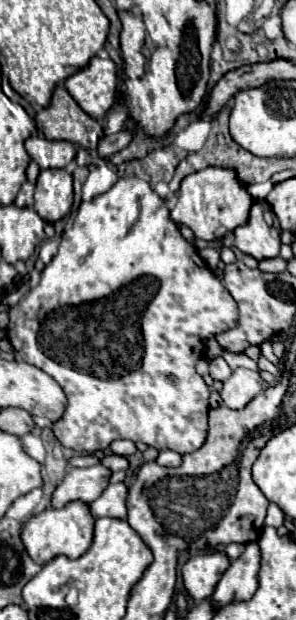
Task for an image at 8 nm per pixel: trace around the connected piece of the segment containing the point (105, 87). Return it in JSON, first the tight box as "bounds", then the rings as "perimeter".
{"bounds":[66,58,116,120],"perimeter":[[[90,58],[86,68],[66,78],[66,90],[86,114],[102,120],[114,104],[116,64],[110,58]]]}

